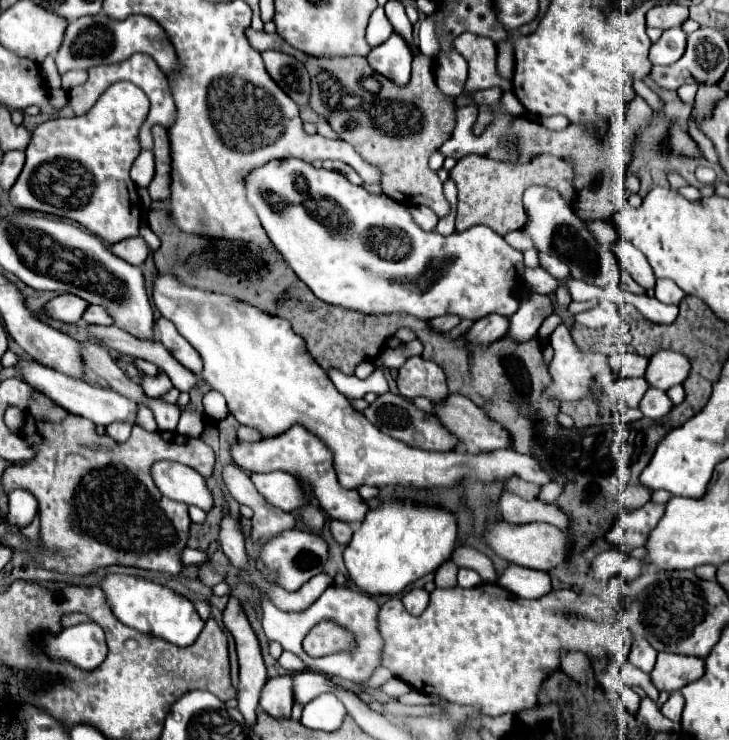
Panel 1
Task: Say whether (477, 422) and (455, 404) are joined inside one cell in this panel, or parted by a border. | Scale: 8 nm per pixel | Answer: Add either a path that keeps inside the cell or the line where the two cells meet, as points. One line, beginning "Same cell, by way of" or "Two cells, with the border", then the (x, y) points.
Same cell, by way of (475, 414)

